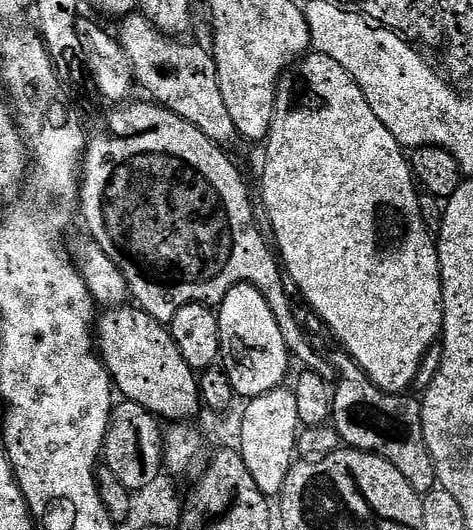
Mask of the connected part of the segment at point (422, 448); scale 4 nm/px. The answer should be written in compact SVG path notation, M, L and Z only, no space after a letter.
M343 349L330 354L333 371L340 374L340 383L334 386L331 425L336 427L341 443L353 450L376 454L384 458L423 496L437 489L434 460L426 448L422 428L421 403L408 398L407 393L391 394L378 388L364 375L362 368Z

